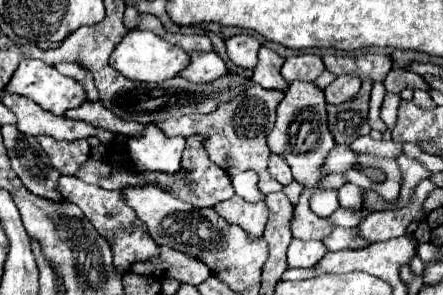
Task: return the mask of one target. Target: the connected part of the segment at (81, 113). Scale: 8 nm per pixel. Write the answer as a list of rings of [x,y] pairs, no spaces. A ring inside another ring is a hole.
[[[99,102],[81,104],[79,108],[73,108],[71,112],[67,112],[65,116],[71,120],[81,120],[81,122],[93,124],[95,128],[109,130],[109,132],[123,136],[123,138],[139,138],[139,136],[143,136],[143,130],[145,130],[145,124],[127,122],[127,120],[115,116],[111,110],[107,110]]]

